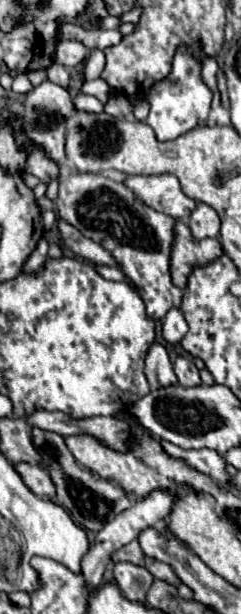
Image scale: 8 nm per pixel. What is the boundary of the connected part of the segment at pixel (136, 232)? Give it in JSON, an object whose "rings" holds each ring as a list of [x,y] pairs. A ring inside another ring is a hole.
{"rings":[[[71,174],[67,178],[61,178],[55,204],[59,216],[65,222],[75,226],[83,236],[89,236],[95,242],[103,244],[119,260],[119,264],[123,264],[121,270],[133,284],[141,288],[139,296],[147,306],[149,318],[163,318],[169,308],[181,306],[183,290],[171,282],[169,274],[175,224],[171,216],[145,206],[123,182],[115,182],[99,174]]]}

